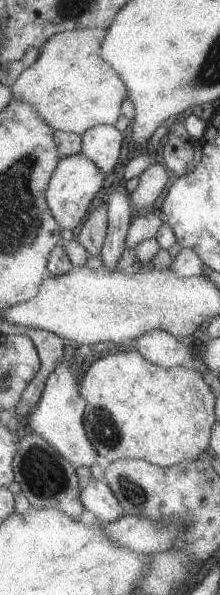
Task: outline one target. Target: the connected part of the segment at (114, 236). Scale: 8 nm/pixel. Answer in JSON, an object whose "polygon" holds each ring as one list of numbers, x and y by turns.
{"polygon":[[121,182,110,196,109,201,109,229,102,247,101,260,103,269,114,272,124,250,132,219,131,193,126,190,126,183]]}

